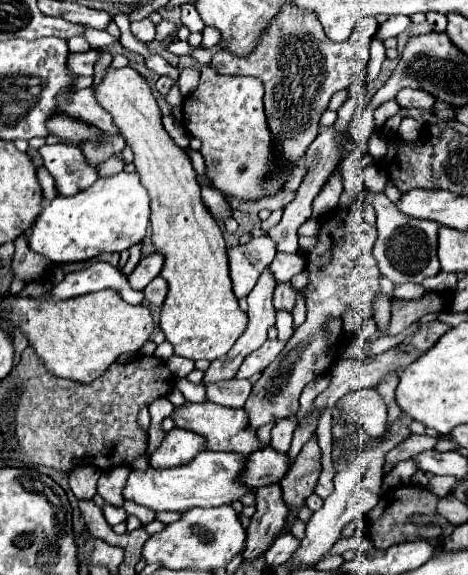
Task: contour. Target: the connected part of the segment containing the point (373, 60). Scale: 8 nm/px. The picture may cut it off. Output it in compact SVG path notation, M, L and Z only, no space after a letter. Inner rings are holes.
M373 38L370 45L370 59L367 67L367 81L375 80L381 70L381 65L386 59L385 47L382 41Z

